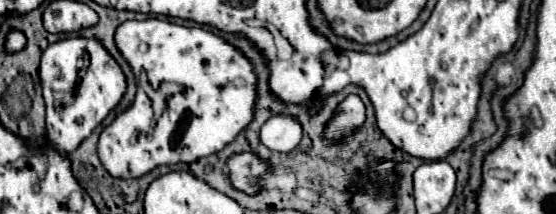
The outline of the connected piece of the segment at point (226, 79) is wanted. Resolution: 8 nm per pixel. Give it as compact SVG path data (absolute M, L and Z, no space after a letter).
M145 19L121 23L115 41L135 75L141 71L147 73L151 87L171 81L187 85L187 91L167 99L167 109L159 117L151 139L147 139L147 133L153 121L153 109L151 99L145 93L137 93L135 103L101 131L97 147L99 159L113 177L141 177L157 165L191 163L219 153L253 121L257 73L249 57L221 35L203 27L183 27L169 21Z

